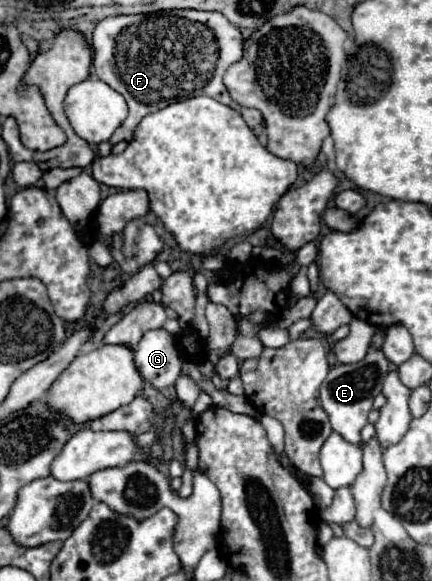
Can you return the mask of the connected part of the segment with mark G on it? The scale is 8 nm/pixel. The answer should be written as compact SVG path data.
M150 330L134 350L134 364L146 384L154 388L174 386L180 376L180 352L166 330Z

